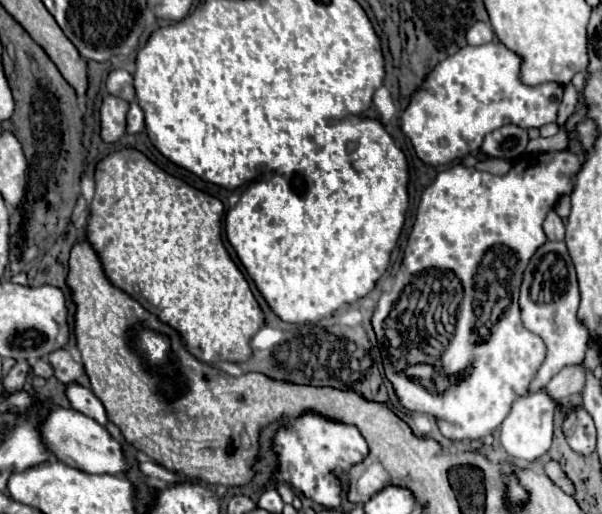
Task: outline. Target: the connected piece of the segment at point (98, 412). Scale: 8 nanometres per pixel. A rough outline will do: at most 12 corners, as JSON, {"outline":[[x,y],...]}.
{"outline":[[71,381],[65,395],[71,407],[101,425],[109,421],[91,389]]}

